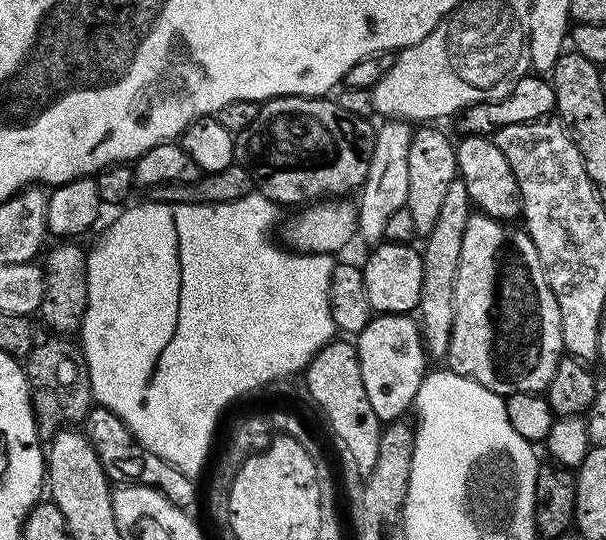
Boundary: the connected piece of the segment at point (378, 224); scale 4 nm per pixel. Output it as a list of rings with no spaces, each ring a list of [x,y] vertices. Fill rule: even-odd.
[[[386,119],[381,122],[382,126],[377,126],[374,134],[374,146],[372,155],[368,163],[368,175],[364,179],[362,188],[356,197],[356,208],[358,211],[358,232],[359,238],[363,237],[367,241],[367,246],[373,247],[384,238],[384,226],[395,211],[400,211],[406,207],[408,199],[408,147],[414,138],[414,129],[405,121],[397,119]]]

